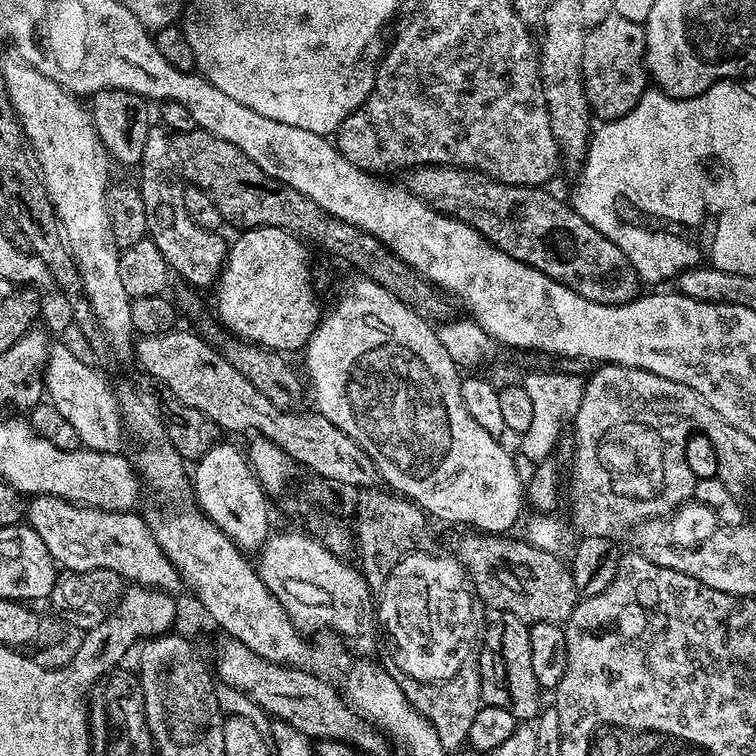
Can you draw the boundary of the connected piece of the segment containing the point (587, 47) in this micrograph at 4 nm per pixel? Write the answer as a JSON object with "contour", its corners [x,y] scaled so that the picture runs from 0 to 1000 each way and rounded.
{"contour":[[[811,25],[799,29],[799,42],[779,46],[772,56],[772,118],[783,152],[790,160],[811,161],[832,153],[844,140],[849,124],[860,114],[860,81],[857,77],[858,54],[852,54],[853,38],[832,26]]]}

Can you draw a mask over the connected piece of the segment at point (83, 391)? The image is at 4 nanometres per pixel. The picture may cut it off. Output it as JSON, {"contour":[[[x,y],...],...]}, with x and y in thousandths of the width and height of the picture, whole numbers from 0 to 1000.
{"contour":[[[82,458],[67,462],[63,484],[58,489],[58,511],[62,528],[74,538],[77,548],[98,563],[107,589],[123,598],[157,599],[167,578],[167,562],[159,548],[159,537],[149,509],[143,509],[127,493],[128,488],[114,479],[103,479],[93,463]]]}

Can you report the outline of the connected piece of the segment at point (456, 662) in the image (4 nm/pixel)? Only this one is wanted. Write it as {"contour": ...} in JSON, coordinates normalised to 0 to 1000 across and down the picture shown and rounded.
{"contour":[[[561,728],[540,733],[525,743],[500,794],[500,820],[513,835],[524,856],[524,878],[545,899],[561,899],[562,906],[591,902],[606,886],[620,877],[624,856],[630,852],[630,804],[627,779],[618,757],[602,734],[565,735]]]}

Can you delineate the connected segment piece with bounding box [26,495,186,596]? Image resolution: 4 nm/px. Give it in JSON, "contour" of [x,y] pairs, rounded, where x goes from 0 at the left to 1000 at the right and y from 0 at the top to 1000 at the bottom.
{"contour":[[[69,655],[48,656],[37,665],[34,690],[60,717],[81,753],[93,757],[143,753],[184,776],[206,778],[226,788],[245,782],[243,766],[209,722],[194,689],[179,676],[138,677]]]}

